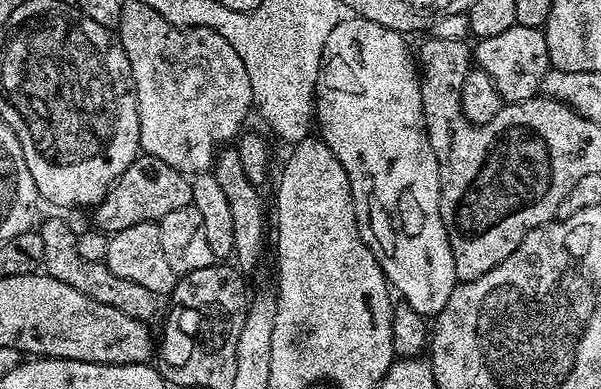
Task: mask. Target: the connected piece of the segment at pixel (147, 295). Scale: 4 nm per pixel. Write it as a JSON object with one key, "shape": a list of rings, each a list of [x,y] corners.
{"shape":[[[52,217],[44,226],[39,226],[38,232],[44,252],[42,269],[49,277],[82,291],[82,295],[90,295],[90,299],[98,299],[98,303],[106,303],[106,307],[116,307],[127,317],[151,322],[151,317],[156,313],[157,293],[147,287],[138,287],[138,283],[130,283],[130,279],[118,279],[118,275],[114,275],[114,271],[110,271],[103,261],[82,259],[82,255],[76,253],[76,233],[66,222]]]}

